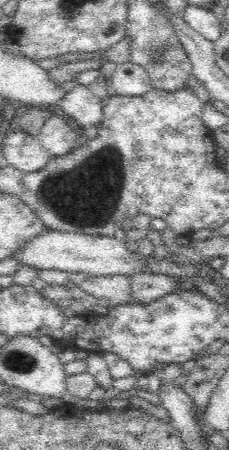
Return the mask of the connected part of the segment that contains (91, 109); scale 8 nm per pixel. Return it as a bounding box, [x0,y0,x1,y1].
[56,84,103,128]

